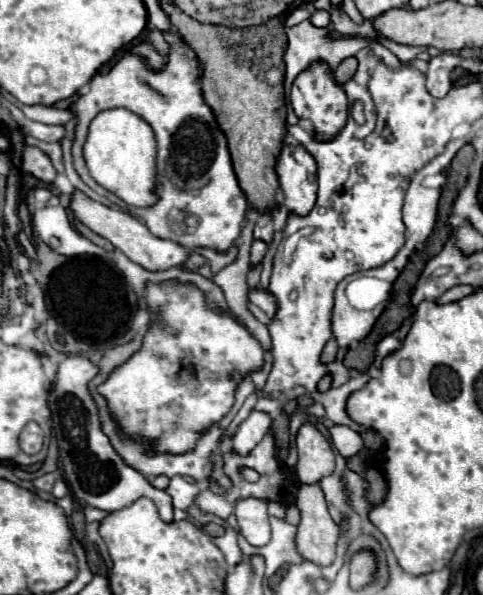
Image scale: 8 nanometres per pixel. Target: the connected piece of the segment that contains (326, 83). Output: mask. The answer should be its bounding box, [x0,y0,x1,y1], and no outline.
[291,68,349,142]

